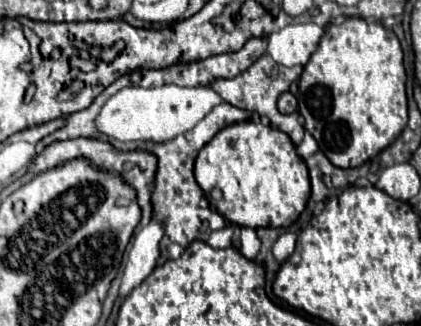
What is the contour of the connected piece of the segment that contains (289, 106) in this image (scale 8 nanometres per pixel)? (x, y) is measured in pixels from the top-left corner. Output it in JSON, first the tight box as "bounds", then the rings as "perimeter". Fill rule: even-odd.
{"bounds":[277,92,297,114],"perimeter":[[[283,92],[283,94],[279,96],[279,100],[277,100],[277,106],[279,106],[279,112],[291,114],[291,112],[295,112],[295,108],[297,108],[297,100],[295,100],[295,96],[293,96],[291,92]]]}

